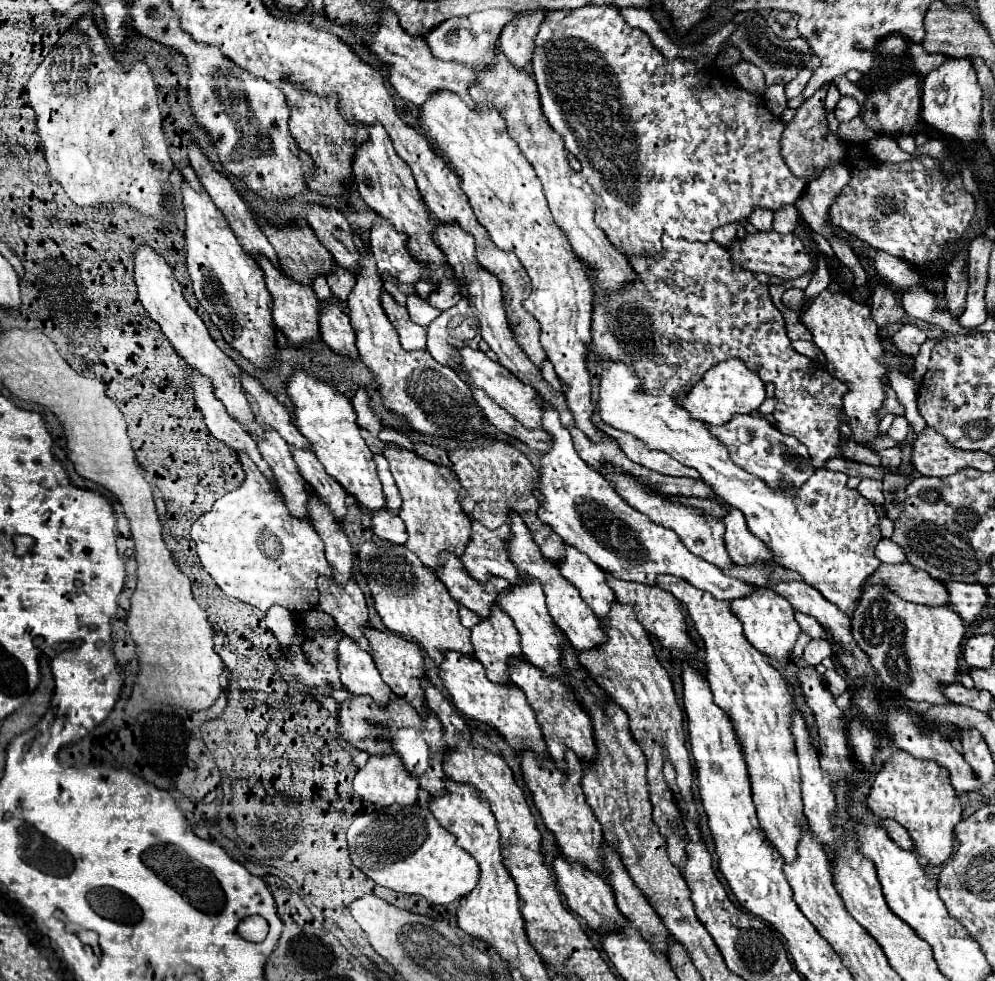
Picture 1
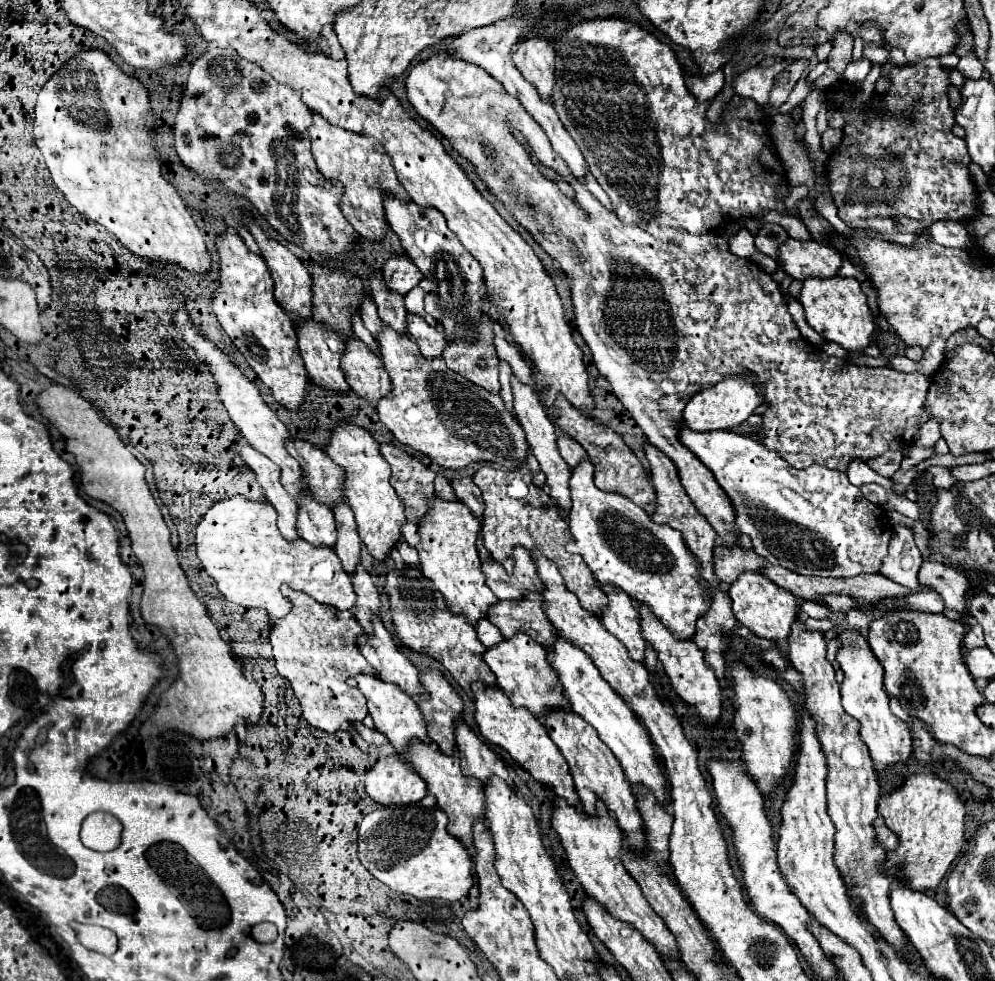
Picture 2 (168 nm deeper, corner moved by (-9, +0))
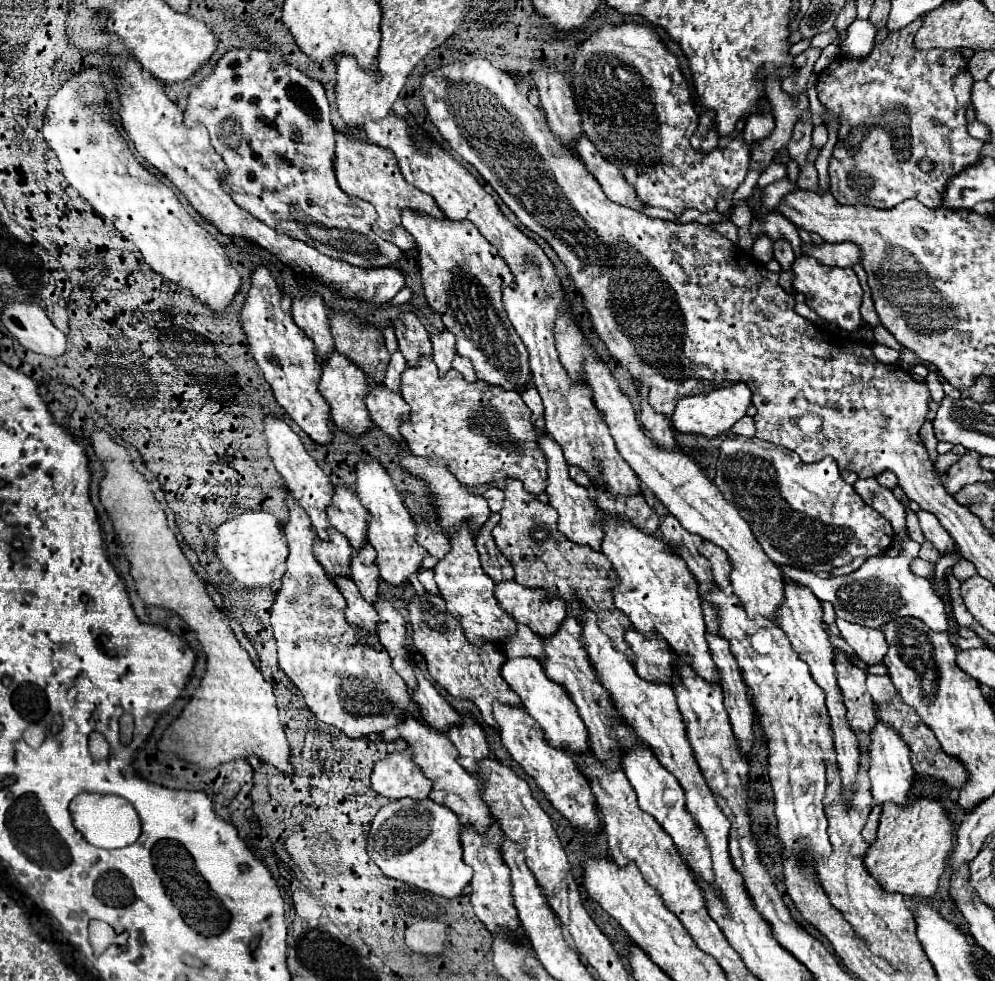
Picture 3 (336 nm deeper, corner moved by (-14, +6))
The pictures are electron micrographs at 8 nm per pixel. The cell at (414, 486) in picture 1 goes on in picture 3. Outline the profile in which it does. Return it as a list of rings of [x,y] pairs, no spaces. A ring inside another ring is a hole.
[[[468,519],[462,521],[460,527],[452,527],[448,531],[448,543],[450,551],[434,567],[438,589],[446,599],[446,609],[460,621],[460,625],[464,627],[464,635],[466,639],[470,639],[470,643],[500,643],[504,637],[514,633],[516,623],[510,621],[510,615],[506,615],[502,607],[498,607],[498,599],[494,597],[494,581],[480,567],[480,553],[474,545],[474,535]]]

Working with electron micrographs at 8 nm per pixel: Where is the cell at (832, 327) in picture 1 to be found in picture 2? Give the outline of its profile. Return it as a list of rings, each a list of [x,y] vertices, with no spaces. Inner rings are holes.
[[[845,277],[807,279],[807,281],[803,281],[797,301],[805,309],[807,323],[815,331],[819,331],[825,339],[839,343],[843,349],[847,349],[851,353],[861,353],[863,347],[867,347],[871,343],[875,323],[871,319],[867,297],[861,291],[857,279],[845,279]]]

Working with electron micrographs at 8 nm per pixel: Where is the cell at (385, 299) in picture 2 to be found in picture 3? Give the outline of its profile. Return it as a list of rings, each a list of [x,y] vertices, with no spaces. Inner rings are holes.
[[[400,313],[394,322],[394,333],[399,350],[408,365],[414,367],[422,355],[432,353],[432,343],[428,331],[414,313]]]

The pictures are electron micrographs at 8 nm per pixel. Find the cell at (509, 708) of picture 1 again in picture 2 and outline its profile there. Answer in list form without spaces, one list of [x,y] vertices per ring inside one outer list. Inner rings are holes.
[[[473,683],[471,689],[475,695],[475,709],[477,709],[475,719],[477,719],[481,735],[485,739],[489,739],[491,743],[495,743],[497,747],[505,749],[519,767],[529,771],[535,781],[547,785],[557,797],[563,797],[569,805],[579,805],[579,795],[575,791],[567,761],[563,759],[561,751],[547,735],[541,721],[537,717],[533,717],[527,709],[515,709],[511,705],[511,701],[505,697],[505,693],[501,693],[499,687],[485,689],[485,685]]]

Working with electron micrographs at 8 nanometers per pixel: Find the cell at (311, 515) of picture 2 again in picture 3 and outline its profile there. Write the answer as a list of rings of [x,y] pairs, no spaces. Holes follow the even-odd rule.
[[[328,527],[328,539],[322,541],[318,539],[314,543],[314,555],[326,569],[328,577],[334,575],[350,575],[350,555],[352,547],[346,543],[344,535],[338,535],[334,527]]]

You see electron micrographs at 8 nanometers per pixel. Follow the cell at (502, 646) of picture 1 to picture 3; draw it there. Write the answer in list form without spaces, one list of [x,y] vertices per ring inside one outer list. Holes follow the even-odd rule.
[[[534,657],[508,659],[502,665],[502,677],[518,693],[518,697],[522,699],[522,707],[542,727],[544,737],[548,739],[548,743],[552,743],[554,747],[560,747],[560,749],[570,747],[572,753],[580,753],[580,751],[590,749],[590,739],[588,739],[586,725],[582,723],[582,719],[578,715],[578,707],[574,707],[574,701],[570,699],[566,687],[548,679],[546,673],[542,671],[542,665]]]

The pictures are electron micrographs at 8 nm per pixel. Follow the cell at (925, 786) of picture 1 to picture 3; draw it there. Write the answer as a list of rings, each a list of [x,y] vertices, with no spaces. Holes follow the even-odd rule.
[[[916,797],[906,805],[884,803],[878,827],[878,839],[866,851],[868,871],[886,891],[898,891],[908,897],[930,897],[938,889],[946,859],[954,847],[954,823],[938,799]]]

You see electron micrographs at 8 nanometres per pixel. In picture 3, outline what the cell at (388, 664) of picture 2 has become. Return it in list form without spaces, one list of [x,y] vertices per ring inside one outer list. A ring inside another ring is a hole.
[[[414,665],[414,675],[416,675],[416,689],[412,691],[412,699],[418,703],[422,719],[436,727],[438,731],[446,731],[450,725],[460,723],[460,715],[450,703],[438,693],[438,689],[432,685],[432,681],[426,679],[422,669]]]

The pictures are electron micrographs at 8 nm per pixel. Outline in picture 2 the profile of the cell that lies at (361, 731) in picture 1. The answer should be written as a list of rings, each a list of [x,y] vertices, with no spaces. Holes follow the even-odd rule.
[[[411,741],[405,759],[413,765],[413,769],[425,779],[429,793],[433,793],[437,797],[437,805],[447,813],[449,817],[449,825],[447,831],[457,837],[469,851],[469,855],[473,857],[477,851],[473,847],[473,825],[477,821],[485,821],[485,791],[483,791],[483,783],[471,777],[457,777],[461,773],[461,765],[457,761],[457,753],[455,755],[445,755],[439,751],[439,747],[433,745],[425,745],[421,741]]]

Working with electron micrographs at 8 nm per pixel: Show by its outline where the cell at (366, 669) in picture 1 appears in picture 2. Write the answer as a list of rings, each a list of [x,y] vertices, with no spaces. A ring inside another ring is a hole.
[[[365,675],[353,677],[353,679],[349,679],[347,683],[353,685],[353,687],[357,687],[357,689],[365,695],[367,707],[369,707],[369,715],[371,715],[373,721],[375,721],[375,729],[377,729],[379,733],[383,733],[383,735],[391,741],[391,745],[395,747],[395,751],[397,751],[399,755],[405,755],[405,753],[407,753],[409,741],[413,741],[413,739],[419,739],[419,741],[423,741],[423,743],[427,743],[427,745],[433,743],[433,741],[429,739],[429,735],[427,735],[427,723],[425,723],[425,719],[423,719],[423,715],[421,715],[417,703],[415,703],[411,697],[405,697],[405,693],[401,693],[401,689],[397,689],[395,685],[387,685],[387,683],[381,681],[381,679],[365,677]]]

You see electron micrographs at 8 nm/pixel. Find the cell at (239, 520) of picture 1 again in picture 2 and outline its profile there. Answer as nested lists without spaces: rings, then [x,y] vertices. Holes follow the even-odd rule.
[[[231,497],[225,501],[215,503],[207,515],[203,517],[203,521],[197,525],[197,557],[203,565],[203,569],[207,571],[207,575],[215,581],[217,589],[225,595],[225,599],[229,599],[231,603],[243,605],[243,607],[259,607],[265,609],[271,617],[279,619],[289,611],[289,601],[285,601],[285,597],[281,595],[279,587],[283,583],[287,583],[291,589],[303,591],[311,597],[315,597],[315,601],[335,607],[339,611],[349,611],[353,607],[357,607],[355,603],[355,591],[351,585],[349,575],[341,569],[341,563],[337,561],[337,555],[333,549],[313,549],[307,541],[285,541],[277,529],[277,513],[269,503],[253,503],[245,497]]]

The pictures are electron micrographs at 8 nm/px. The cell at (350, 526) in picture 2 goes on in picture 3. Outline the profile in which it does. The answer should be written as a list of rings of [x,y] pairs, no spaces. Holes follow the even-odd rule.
[[[366,541],[366,547],[362,547],[362,551],[354,551],[350,561],[352,579],[368,603],[374,603],[378,593],[378,567],[374,559],[374,547],[370,547],[370,543]]]

